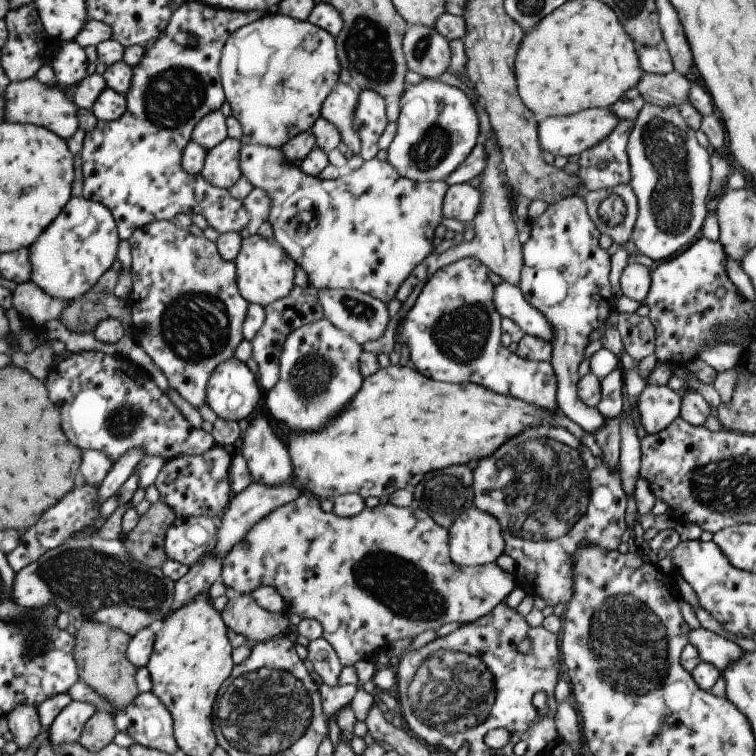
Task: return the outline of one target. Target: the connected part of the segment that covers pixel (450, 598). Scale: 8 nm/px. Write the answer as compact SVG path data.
M301 492L295 500L282 504L249 528L241 540L224 554L219 580L226 588L231 588L240 595L247 595L258 586L273 587L284 600L287 614L297 614L301 619L315 619L319 622L322 637L333 647L342 667L351 666L358 660L375 656L379 651L384 650L387 644L395 640L403 640L403 638L412 640L425 630L438 629L449 622L459 622L461 625L470 623L487 614L496 604L504 601L513 588L516 588L513 574L499 569L494 562L475 567L461 567L453 563L448 553L448 532L417 506L396 507L388 502L373 508L365 507L359 514L352 517L340 517L333 512L324 513L320 509L320 500L311 496L307 498L307 496L309 494Z

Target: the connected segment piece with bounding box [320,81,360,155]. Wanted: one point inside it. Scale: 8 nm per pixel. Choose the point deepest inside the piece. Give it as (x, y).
(337, 109)

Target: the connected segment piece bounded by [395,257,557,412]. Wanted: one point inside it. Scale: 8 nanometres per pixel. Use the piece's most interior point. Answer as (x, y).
(452, 330)

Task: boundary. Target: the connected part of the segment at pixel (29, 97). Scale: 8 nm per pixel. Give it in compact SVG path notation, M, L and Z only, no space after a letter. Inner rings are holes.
M34 76L20 81L9 81L4 90L5 99L3 122L32 124L43 127L54 132L64 141L71 138L78 128L78 118L76 117L77 106L67 99L64 88L57 84L44 85Z

